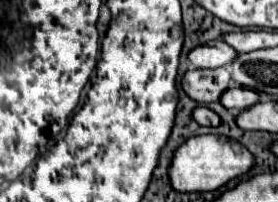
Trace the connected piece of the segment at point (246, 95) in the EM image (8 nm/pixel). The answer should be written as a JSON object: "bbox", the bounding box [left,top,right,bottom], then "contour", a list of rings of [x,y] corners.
{"bbox":[221,87,259,111],"contour":[[[231,87],[221,95],[221,105],[229,111],[245,111],[251,105],[259,103],[259,93],[247,87]]]}

